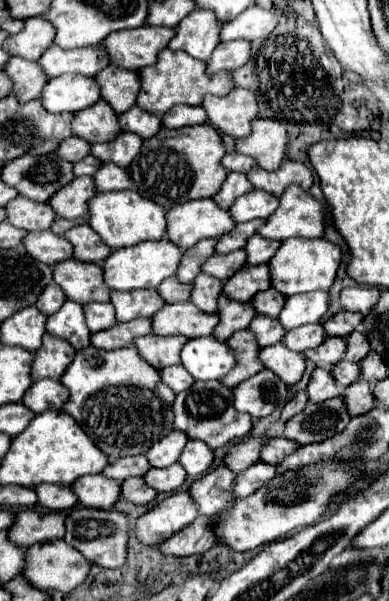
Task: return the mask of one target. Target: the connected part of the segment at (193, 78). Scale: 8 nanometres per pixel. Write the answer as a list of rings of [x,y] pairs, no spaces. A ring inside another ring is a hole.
[[[162,49],[158,53],[156,65],[148,65],[148,67],[142,67],[138,71],[138,75],[140,75],[140,93],[138,93],[136,105],[140,109],[160,117],[172,105],[200,105],[202,97],[206,93],[226,95],[234,87],[232,79],[230,79],[230,73],[218,73],[214,77],[206,77],[204,69],[206,69],[206,63],[194,61],[188,53]]]

